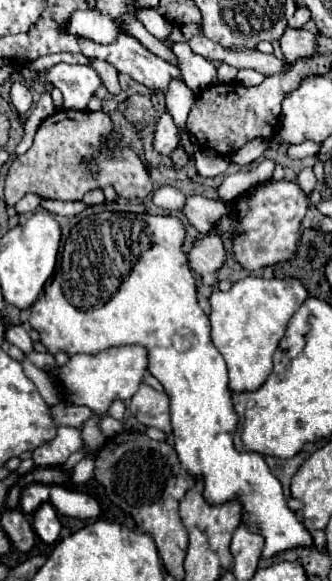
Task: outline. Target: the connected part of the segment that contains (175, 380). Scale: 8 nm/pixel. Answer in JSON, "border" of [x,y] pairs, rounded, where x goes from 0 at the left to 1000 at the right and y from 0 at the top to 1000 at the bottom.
{"border":[[[304,365],[304,368],[274,368],[274,372],[256,372],[250,379],[238,379],[202,413],[196,413],[196,423],[190,423],[190,434],[184,434],[184,461],[178,468],[160,475],[154,489],[136,492],[130,506],[117,509],[117,516],[93,527],[93,547],[87,547],[87,558],[99,568],[117,571],[117,585],[123,592],[136,596],[136,602],[148,609],[172,609],[178,602],[184,606],[202,606],[208,613],[220,609],[292,609],[298,602],[310,599],[328,599],[328,596],[383,596],[383,592],[425,592],[449,602],[449,640],[491,661],[503,682],[515,685],[515,726],[521,726],[521,747],[527,747],[527,775],[533,775],[533,785],[539,785],[539,795],[545,802],[587,823],[611,823],[617,830],[617,840],[611,840],[611,857],[630,864],[630,867],[672,867],[672,864],[696,864],[696,861],[720,861],[726,871],[732,871],[732,898],[738,905],[792,923],[798,929],[798,940],[792,940],[792,950],[786,957],[792,960],[816,960],[828,957],[834,950],[858,950],[858,947],[877,947],[877,943],[937,943],[943,940],[943,926],[931,919],[931,912],[919,912],[919,905],[895,895],[889,881],[870,878],[864,864],[858,864],[858,854],[852,854],[852,840],[846,840],[846,830],[810,812],[798,792],[786,781],[726,781],[708,775],[702,768],[702,747],[714,740],[714,713],[702,706],[702,692],[696,692],[696,671],[684,664],[684,630],[678,630],[678,620],[672,613],[660,609],[660,602],[642,596],[636,589],[636,561],[630,561],[630,547],[611,540],[611,534],[599,530],[593,523],[593,506],[587,506],[587,478],[581,478],[581,468],[569,465],[563,458],[563,444],[557,444],[557,434],[551,434],[551,413],[557,413],[557,396],[545,389],[545,382],[527,375],[527,372],[455,372],[455,368],[383,368],[383,365]]]}

